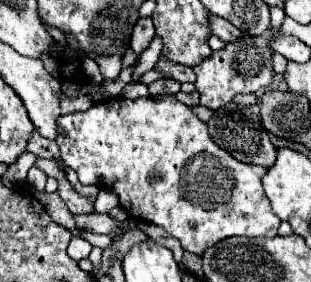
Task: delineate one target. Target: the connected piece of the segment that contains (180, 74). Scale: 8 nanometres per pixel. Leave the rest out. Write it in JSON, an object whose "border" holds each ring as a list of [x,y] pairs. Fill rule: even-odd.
{"border":[[[160,57],[160,59],[158,59],[156,69],[158,69],[158,71],[162,71],[162,73],[166,73],[166,75],[170,75],[170,77],[174,77],[174,79],[176,79],[176,81],[180,81],[180,83],[184,83],[184,81],[194,83],[194,81],[196,81],[196,75],[194,75],[192,67],[172,63],[172,61],[168,61],[166,57]]]}

